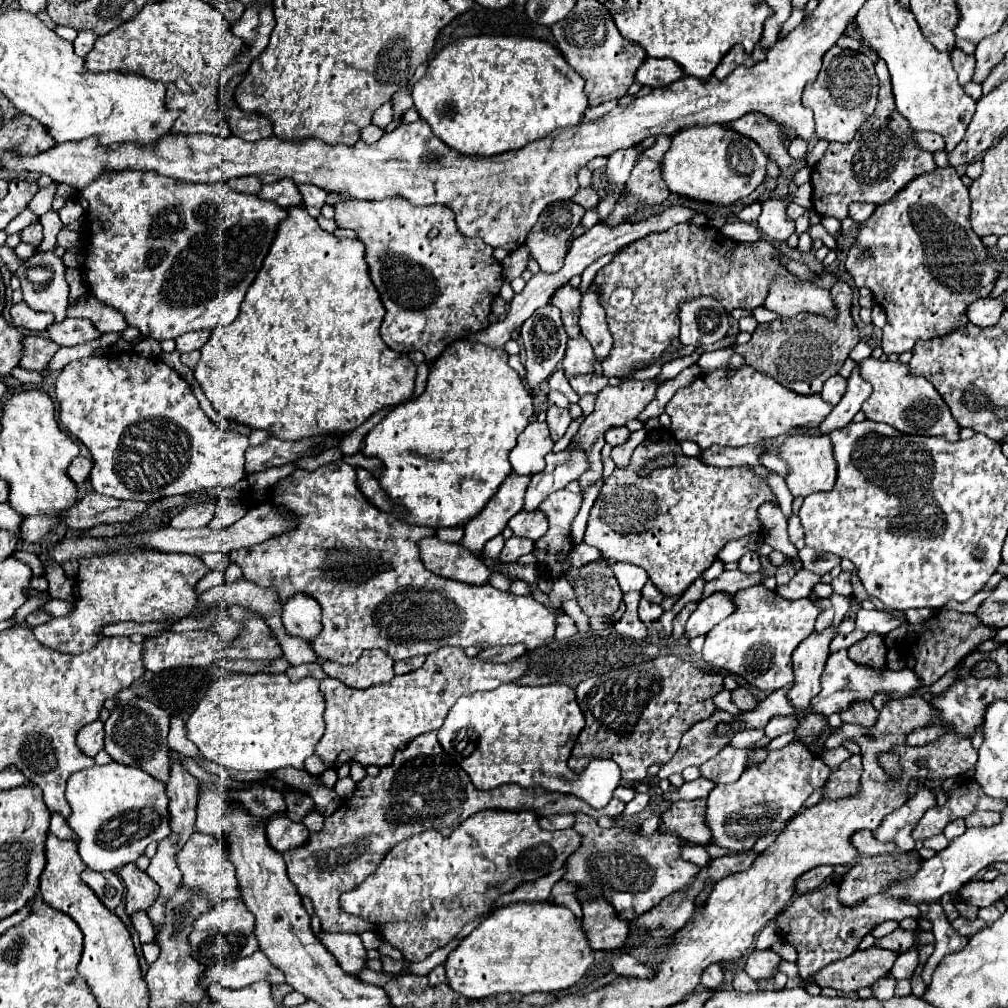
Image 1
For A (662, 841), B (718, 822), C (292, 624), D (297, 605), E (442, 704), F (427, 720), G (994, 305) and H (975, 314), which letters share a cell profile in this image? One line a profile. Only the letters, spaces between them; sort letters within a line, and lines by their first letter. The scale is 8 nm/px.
A
B
C D
E F
G H

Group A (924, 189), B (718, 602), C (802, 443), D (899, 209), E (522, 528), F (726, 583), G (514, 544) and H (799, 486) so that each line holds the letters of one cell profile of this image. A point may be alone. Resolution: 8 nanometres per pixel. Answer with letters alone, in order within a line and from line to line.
A D
B
C H
E
F
G

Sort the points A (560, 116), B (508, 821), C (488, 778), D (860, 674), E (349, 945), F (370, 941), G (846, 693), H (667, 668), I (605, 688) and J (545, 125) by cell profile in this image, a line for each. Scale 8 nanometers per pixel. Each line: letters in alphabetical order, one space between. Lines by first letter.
A J
B
C
D G
E
F
H I

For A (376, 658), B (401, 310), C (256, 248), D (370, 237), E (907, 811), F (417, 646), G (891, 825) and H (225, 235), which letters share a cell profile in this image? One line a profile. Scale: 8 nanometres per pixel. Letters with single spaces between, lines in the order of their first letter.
A
B D
C H
E G
F

